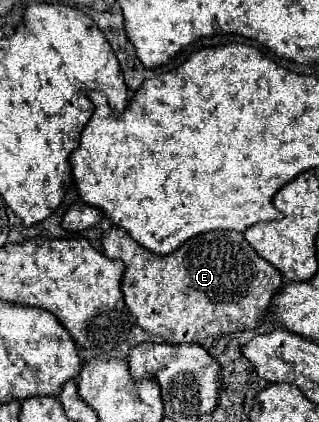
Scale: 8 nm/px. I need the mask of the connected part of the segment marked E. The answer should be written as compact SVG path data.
M112 226L102 234L104 254L108 258L120 258L126 264L126 272L122 278L122 292L126 306L136 316L138 326L142 326L150 334L158 334L172 344L180 342L196 342L206 344L208 340L234 334L240 330L252 330L266 322L272 312L272 300L282 290L282 274L278 268L268 264L256 250L246 242L242 232L206 232L190 238L176 252L168 256L158 256L148 248L142 248L124 228Z

